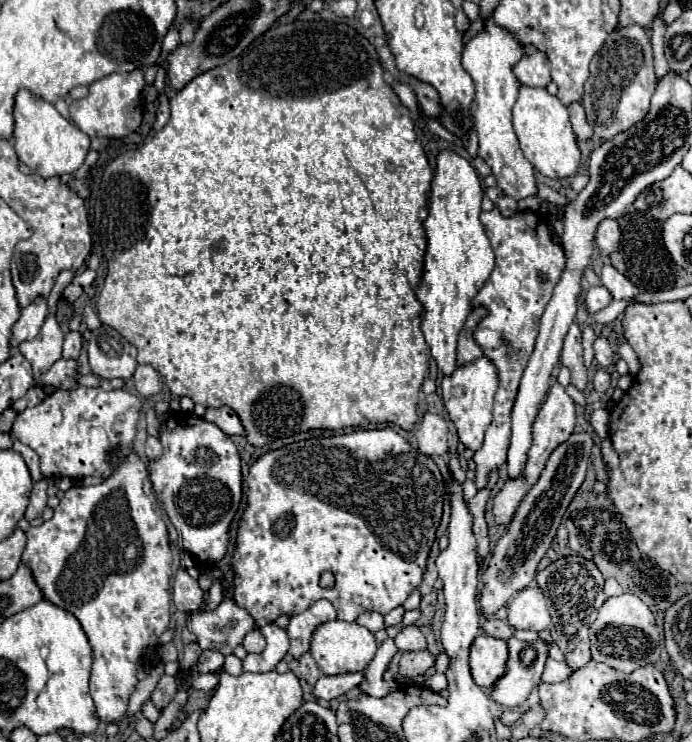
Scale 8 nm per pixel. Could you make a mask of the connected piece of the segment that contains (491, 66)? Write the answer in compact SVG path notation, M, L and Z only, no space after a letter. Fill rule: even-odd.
M488 19L484 29L466 43L462 53L462 65L474 79L474 87L476 87L474 127L478 131L478 141L480 141L478 155L490 165L502 191L508 197L514 197L516 201L536 193L534 167L524 157L512 127L512 107L518 99L518 89L520 89L520 81L516 79L512 67L522 57L526 57L524 45L516 41L516 37L508 33L508 29L500 29L492 19Z

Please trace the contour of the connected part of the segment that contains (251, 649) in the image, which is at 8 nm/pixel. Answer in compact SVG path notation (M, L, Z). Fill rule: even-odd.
M252 629L252 631L244 637L242 645L244 645L244 649L246 649L248 653L262 653L264 647L266 647L266 639L262 637L262 633L260 633L258 629Z

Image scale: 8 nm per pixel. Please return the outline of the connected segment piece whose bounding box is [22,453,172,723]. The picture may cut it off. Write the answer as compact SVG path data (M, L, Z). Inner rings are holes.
M130 453L124 461L118 463L116 471L102 483L102 485L94 485L94 487L72 487L64 493L60 505L54 509L54 517L50 521L44 521L40 527L30 527L26 531L26 539L28 545L22 553L22 563L26 567L30 567L36 585L40 587L40 591L44 593L44 599L48 599L50 603L54 603L56 607L62 607L66 611L70 611L82 625L82 629L88 635L88 641L92 645L92 653L94 653L94 663L92 663L92 675L90 675L90 695L94 699L96 705L96 715L102 721L118 721L126 709L128 709L128 697L134 693L136 683L138 683L138 663L146 661L148 665L156 665L160 663L160 655L162 655L162 647L158 643L160 635L168 629L170 625L170 577L172 577L172 551L170 551L170 541L168 541L168 531L166 531L166 519L164 519L164 509L158 503L154 491L152 491L152 483L148 479L148 471L142 463L142 459L136 453Z

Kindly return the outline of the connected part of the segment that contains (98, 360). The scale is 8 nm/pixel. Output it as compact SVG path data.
M100 325L88 341L88 363L94 375L104 379L128 379L136 369L136 347L116 329Z

